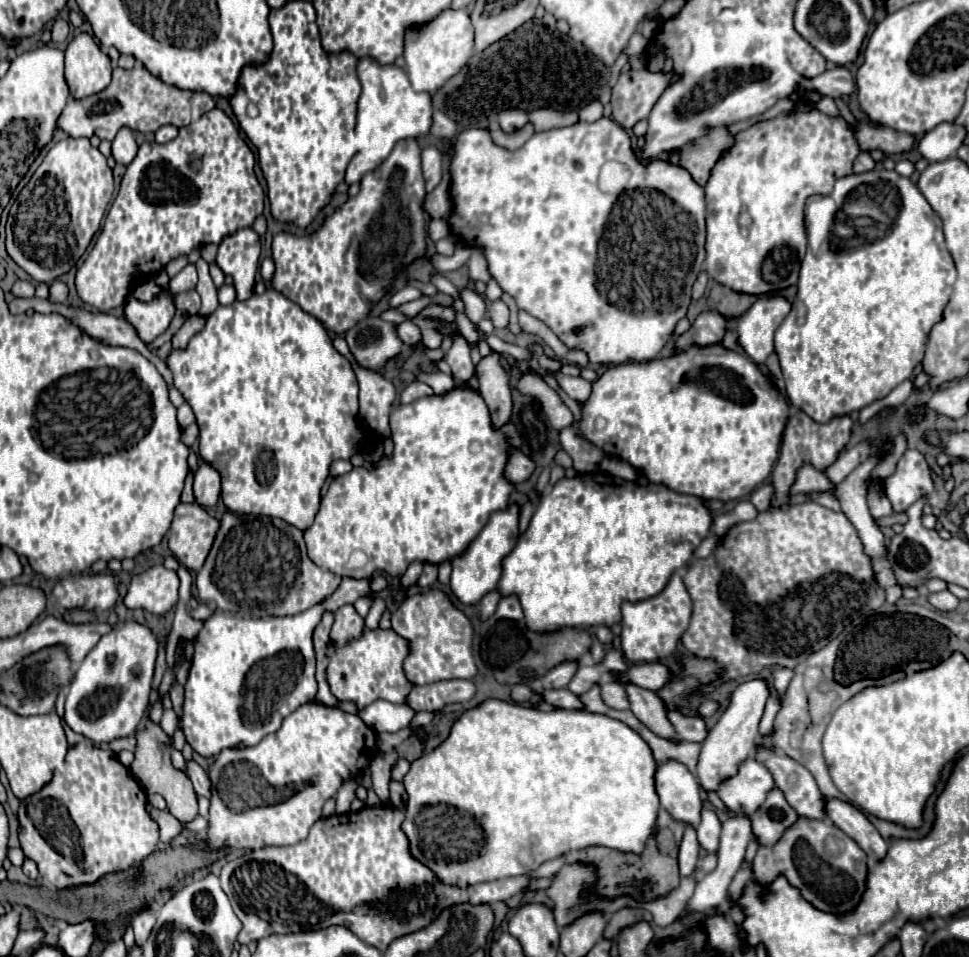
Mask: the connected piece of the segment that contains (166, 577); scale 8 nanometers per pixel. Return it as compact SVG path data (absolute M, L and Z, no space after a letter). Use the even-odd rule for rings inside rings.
M157 565L139 575L133 575L123 603L129 609L145 609L155 615L165 615L177 603L177 589L177 573Z

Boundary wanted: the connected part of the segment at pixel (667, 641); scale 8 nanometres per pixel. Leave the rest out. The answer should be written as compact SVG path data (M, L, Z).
M675 571L667 587L645 601L625 601L621 605L623 621L621 621L621 649L629 663L649 663L649 661L663 661L675 655L681 635L689 627L691 619L691 597L683 585L681 571Z

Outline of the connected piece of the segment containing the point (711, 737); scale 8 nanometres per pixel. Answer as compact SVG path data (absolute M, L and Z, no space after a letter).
M751 679L731 693L727 709L721 713L715 727L709 731L707 739L703 741L703 749L699 755L699 781L707 791L715 791L725 777L737 773L737 767L751 755L755 747L755 739L759 735L759 721L765 711L765 703L771 695L771 683L767 679Z

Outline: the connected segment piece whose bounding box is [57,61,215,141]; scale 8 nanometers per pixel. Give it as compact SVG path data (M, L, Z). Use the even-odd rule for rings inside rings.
M139 61L133 69L125 71L115 67L113 81L101 93L75 99L71 97L57 119L57 127L63 129L69 137L91 137L97 135L99 139L113 139L121 127L129 127L141 133L155 133L163 125L185 127L191 121L197 121L201 115L211 111L215 101L209 93L203 91L187 91L175 85L167 85L161 79L153 77Z

